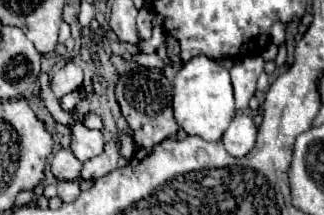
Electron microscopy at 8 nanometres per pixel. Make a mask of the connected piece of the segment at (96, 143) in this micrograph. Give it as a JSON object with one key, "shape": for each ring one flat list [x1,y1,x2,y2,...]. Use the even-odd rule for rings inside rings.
{"shape":[[84,124,72,126,72,152,80,162,86,162,90,158,96,158,104,152,104,138,100,130,88,130]]}

